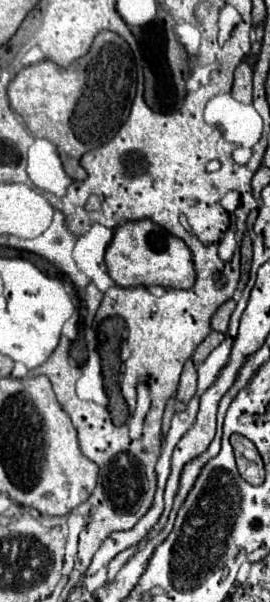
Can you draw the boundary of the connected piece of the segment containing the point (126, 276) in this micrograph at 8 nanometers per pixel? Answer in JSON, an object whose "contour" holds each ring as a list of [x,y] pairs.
{"contour":[[[151,220],[127,222],[115,228],[115,236],[105,252],[105,264],[107,274],[121,288],[163,286],[163,288],[189,290],[195,284],[193,256],[187,244]]]}

